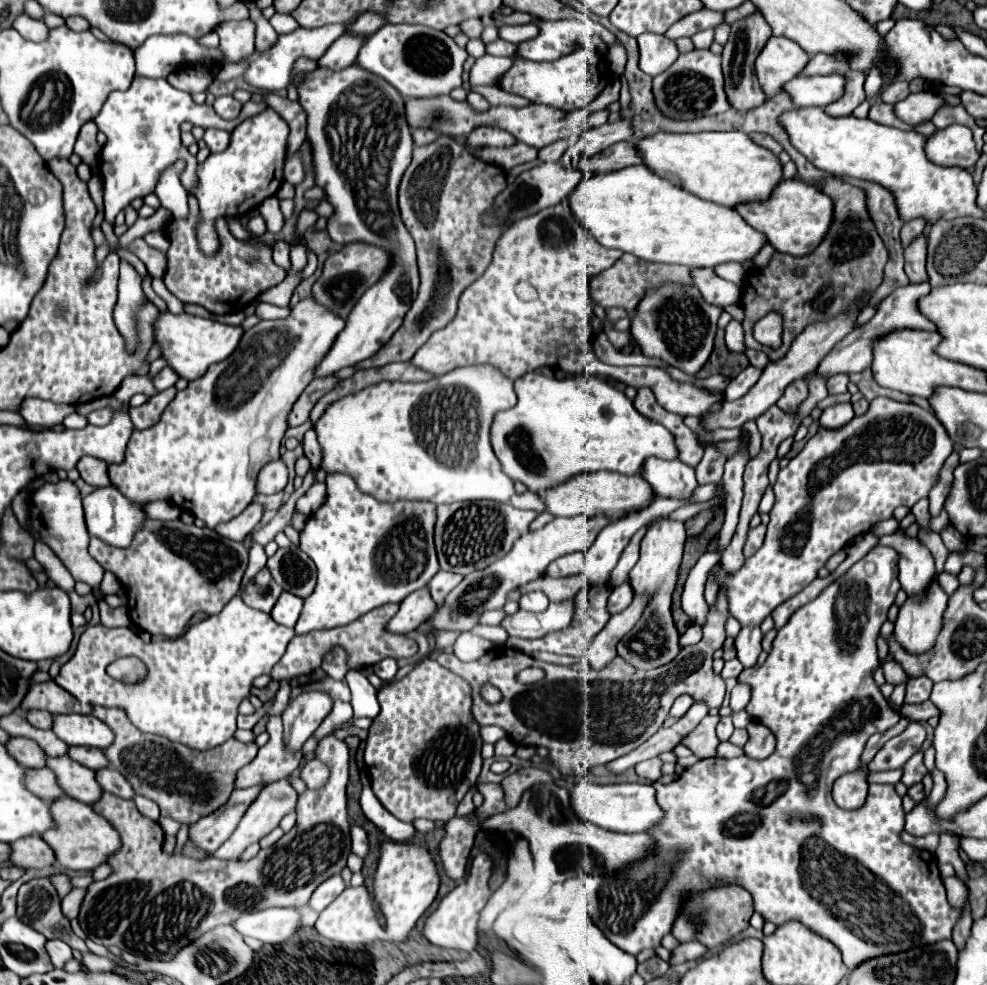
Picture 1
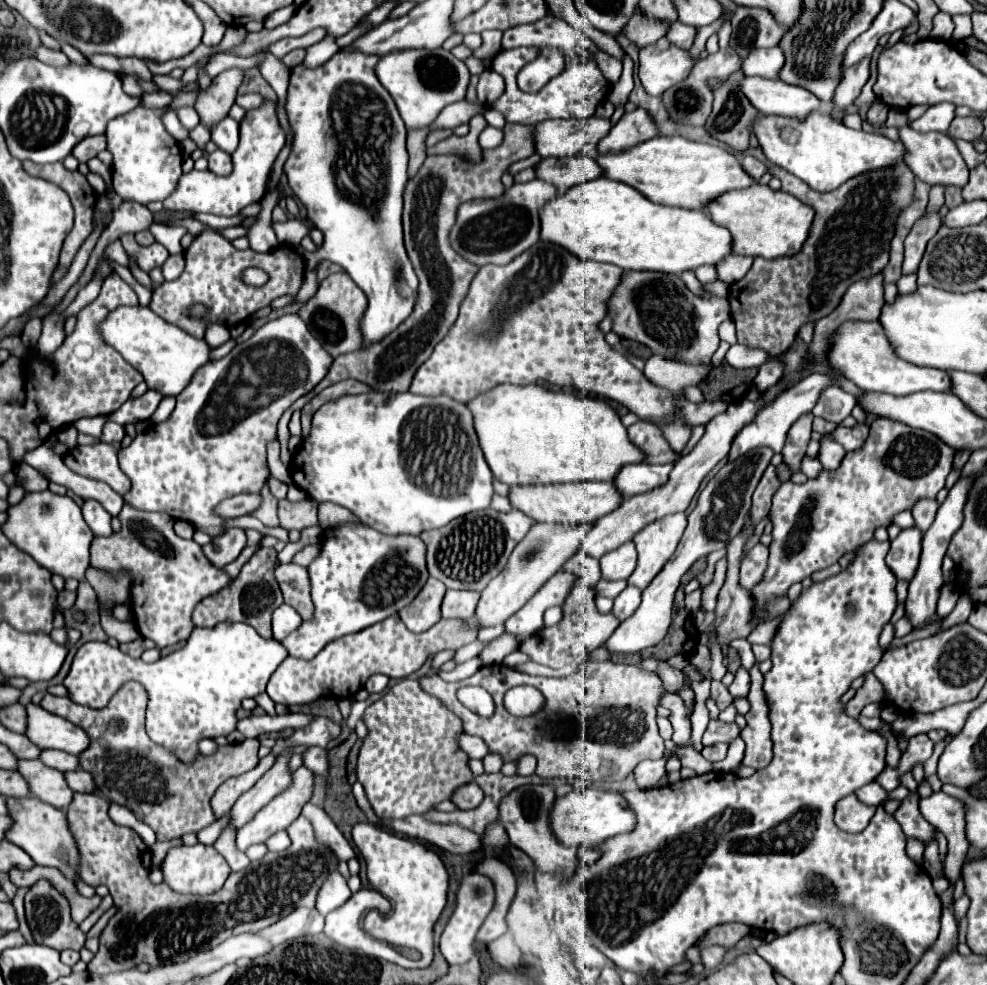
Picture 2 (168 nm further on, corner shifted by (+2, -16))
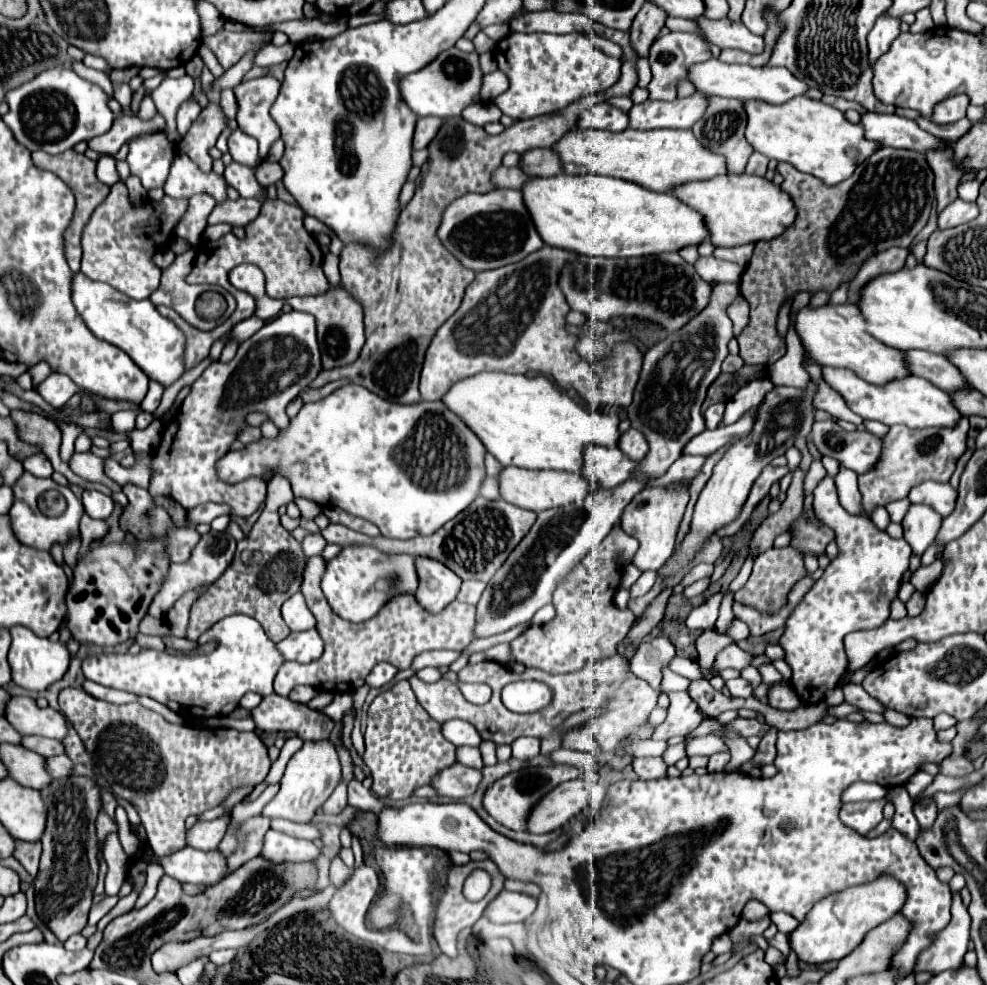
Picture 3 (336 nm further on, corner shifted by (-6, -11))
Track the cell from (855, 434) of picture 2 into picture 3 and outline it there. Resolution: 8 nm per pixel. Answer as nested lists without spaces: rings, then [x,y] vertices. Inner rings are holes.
[[[816,421],[812,427],[814,445],[856,473],[868,471],[880,457],[880,437],[870,431],[844,431],[836,421]]]

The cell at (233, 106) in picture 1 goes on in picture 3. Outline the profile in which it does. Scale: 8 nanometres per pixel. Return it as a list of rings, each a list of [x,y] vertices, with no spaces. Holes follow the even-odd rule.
[[[240,127],[232,129],[228,137],[228,149],[234,161],[244,163],[248,167],[254,167],[258,161],[258,143],[250,135],[246,135]]]

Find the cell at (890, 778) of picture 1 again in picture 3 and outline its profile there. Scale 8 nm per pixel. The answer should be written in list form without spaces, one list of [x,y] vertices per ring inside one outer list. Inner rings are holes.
[[[854,783],[852,787],[848,787],[842,795],[842,801],[876,801],[876,799],[884,799],[886,789],[878,783]]]

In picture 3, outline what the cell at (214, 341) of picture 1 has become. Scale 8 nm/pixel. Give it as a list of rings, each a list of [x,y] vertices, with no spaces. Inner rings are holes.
[[[76,273],[74,275],[74,295],[72,301],[76,305],[76,311],[84,319],[86,327],[102,341],[108,341],[122,351],[130,355],[130,359],[154,381],[158,381],[164,387],[170,387],[174,381],[178,381],[184,371],[184,349],[186,349],[186,337],[176,327],[174,321],[162,317],[156,307],[150,303],[150,299],[134,301],[126,297],[124,293],[116,291],[114,287],[108,287],[104,283],[90,281],[86,275]]]

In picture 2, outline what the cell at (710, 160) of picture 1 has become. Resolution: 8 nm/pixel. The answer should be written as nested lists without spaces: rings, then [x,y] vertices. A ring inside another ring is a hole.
[[[656,136],[648,142],[636,144],[630,150],[620,150],[620,152],[606,152],[606,154],[594,154],[594,160],[602,168],[602,176],[630,184],[638,192],[642,192],[648,200],[656,204],[666,204],[666,206],[680,206],[680,208],[692,208],[692,210],[702,210],[706,202],[714,200],[716,196],[728,192],[728,190],[738,190],[738,188],[748,188],[754,184],[750,176],[744,174],[740,168],[740,162],[732,152],[728,152],[722,146],[712,146],[704,142],[694,142],[684,136]]]

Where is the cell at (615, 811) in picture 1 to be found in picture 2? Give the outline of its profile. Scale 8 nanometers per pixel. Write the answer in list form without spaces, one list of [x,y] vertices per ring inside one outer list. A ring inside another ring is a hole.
[[[594,788],[572,790],[570,794],[556,798],[556,804],[552,806],[552,834],[566,846],[594,848],[606,838],[630,832],[634,826],[634,812],[628,808],[626,800],[616,792],[602,792]]]

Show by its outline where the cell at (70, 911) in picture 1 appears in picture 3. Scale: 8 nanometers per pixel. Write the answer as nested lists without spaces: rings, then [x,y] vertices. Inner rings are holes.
[[[116,895],[116,897],[106,897],[106,899],[100,901],[98,905],[92,905],[92,911],[90,911],[90,919],[88,919],[88,923],[90,923],[90,925],[96,925],[96,923],[98,923],[98,921],[100,921],[100,919],[102,919],[102,917],[104,917],[104,915],[106,915],[116,903],[118,903],[118,899],[120,899],[118,895]]]

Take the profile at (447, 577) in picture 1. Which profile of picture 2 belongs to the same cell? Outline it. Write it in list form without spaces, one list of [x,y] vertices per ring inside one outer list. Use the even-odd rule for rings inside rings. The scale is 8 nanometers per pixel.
[[[448,590],[442,602],[442,618],[470,618],[474,616],[480,592]]]

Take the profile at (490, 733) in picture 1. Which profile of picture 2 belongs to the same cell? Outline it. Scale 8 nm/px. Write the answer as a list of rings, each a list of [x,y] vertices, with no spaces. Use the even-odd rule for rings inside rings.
[[[460,732],[460,736],[458,736],[458,744],[462,746],[462,750],[470,756],[470,758],[484,758],[486,754],[488,754],[488,750],[486,750],[486,744],[480,740],[480,738],[476,738],[476,736],[468,736],[466,732]]]

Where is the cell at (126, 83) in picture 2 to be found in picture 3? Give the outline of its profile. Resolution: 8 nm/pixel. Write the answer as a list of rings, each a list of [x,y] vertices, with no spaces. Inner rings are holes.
[[[114,83],[114,99],[120,101],[120,105],[126,109],[128,107],[128,99],[132,97],[132,89],[128,83]]]

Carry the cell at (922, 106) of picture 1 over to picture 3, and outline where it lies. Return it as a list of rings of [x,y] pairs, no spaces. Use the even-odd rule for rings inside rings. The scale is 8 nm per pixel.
[[[952,95],[944,101],[940,101],[932,113],[932,121],[938,125],[948,125],[954,123],[962,117],[966,117],[966,109],[968,109],[968,97],[966,95]]]

